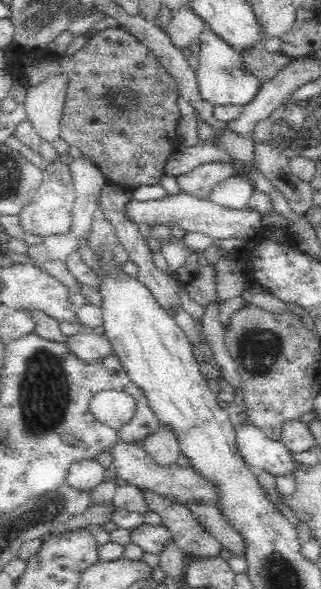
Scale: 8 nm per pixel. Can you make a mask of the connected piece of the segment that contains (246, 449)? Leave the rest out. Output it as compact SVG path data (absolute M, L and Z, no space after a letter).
M253 424L235 425L238 452L246 464L257 472L265 471L272 476L293 475L298 464L292 453L280 441L274 441Z

